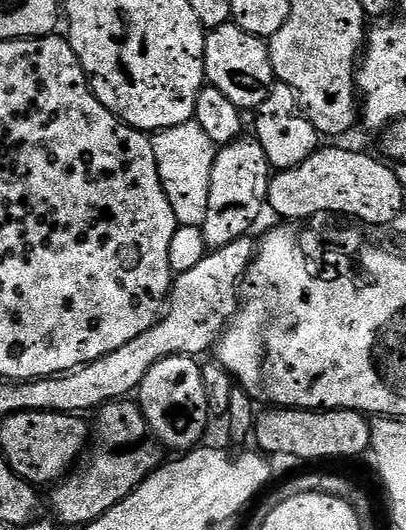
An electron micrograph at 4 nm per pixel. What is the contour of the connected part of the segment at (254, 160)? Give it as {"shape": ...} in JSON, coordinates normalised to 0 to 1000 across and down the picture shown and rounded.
{"shape":[[[596,255],[591,262],[537,281],[530,309],[522,311],[510,411],[498,426],[512,470],[557,466],[618,438],[613,434],[631,423],[645,400],[653,400],[665,334],[667,315],[631,255]]]}

